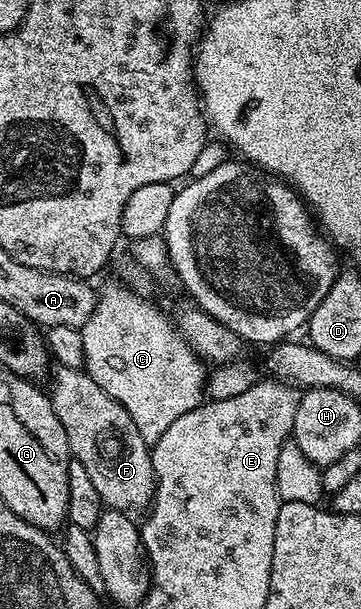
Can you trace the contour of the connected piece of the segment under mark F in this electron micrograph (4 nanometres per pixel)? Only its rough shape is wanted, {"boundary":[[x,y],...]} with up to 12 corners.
{"boundary":[[84,369],[51,374],[68,452],[110,509],[156,496],[150,446]]}

